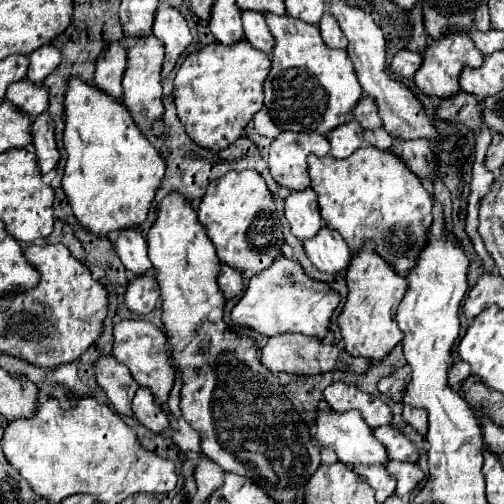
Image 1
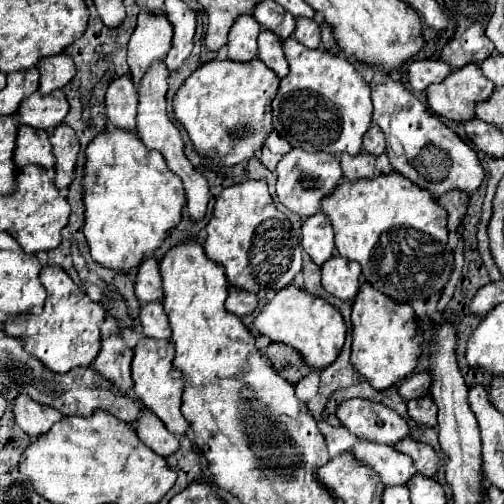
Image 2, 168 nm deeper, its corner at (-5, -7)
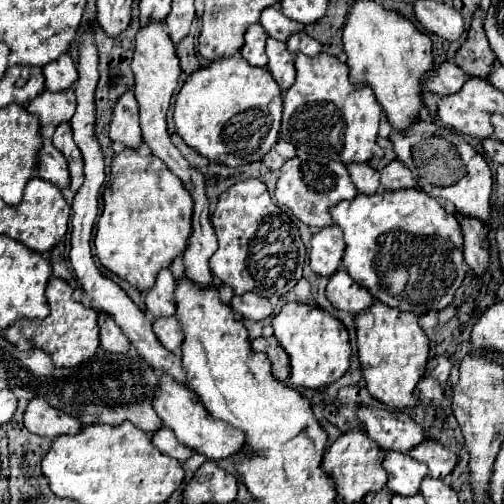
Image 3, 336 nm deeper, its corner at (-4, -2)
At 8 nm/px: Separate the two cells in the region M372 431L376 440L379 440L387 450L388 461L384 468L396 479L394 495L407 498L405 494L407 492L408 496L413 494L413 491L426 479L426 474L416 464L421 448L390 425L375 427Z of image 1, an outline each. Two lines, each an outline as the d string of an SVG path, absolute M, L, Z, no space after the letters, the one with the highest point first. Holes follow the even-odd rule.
M390 425L375 427L372 431L376 440L379 440L387 450L388 460L417 463L422 450L410 442L402 432L398 432Z
M388 460L384 468L396 479L394 495L399 498L407 498L413 491L425 481L426 474L421 471L416 463L400 462L398 460Z

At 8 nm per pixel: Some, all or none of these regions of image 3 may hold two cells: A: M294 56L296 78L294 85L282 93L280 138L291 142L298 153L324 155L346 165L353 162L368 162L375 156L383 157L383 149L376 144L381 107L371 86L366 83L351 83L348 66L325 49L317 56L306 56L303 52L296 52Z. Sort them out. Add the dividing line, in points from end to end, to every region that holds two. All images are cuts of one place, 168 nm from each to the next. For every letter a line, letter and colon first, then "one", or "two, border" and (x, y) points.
A: one

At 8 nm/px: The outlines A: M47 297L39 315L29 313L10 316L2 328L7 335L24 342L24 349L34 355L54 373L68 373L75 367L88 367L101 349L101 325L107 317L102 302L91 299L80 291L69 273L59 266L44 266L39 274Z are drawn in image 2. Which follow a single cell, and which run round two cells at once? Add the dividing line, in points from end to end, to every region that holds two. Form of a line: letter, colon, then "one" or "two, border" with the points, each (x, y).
A: one

